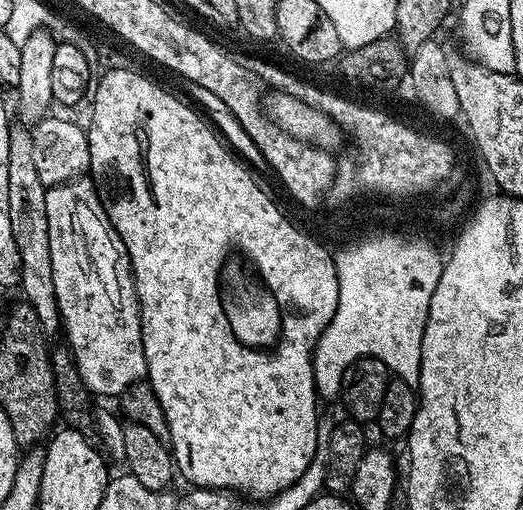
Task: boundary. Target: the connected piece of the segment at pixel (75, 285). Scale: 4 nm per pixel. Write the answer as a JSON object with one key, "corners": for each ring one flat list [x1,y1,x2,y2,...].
{"corners":[[80,178,48,188,45,218,49,220,49,258,53,258,53,286,57,294,61,328,64,333,67,331,66,347,75,358,77,370,88,392,96,397,122,397,127,387,144,379,147,374,139,299,135,293,135,278,131,274,131,260,117,230,109,223,100,205,94,179]]}

